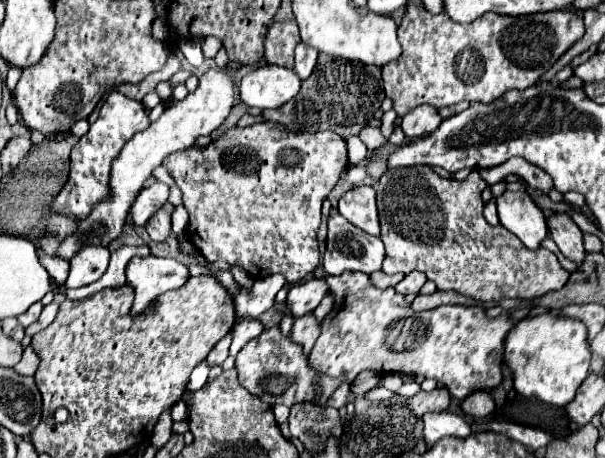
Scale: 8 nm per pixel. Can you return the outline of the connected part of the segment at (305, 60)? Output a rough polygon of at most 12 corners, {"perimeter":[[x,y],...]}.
{"perimeter":[[306,44],[296,46],[294,72],[306,80],[316,66],[318,52]]}

